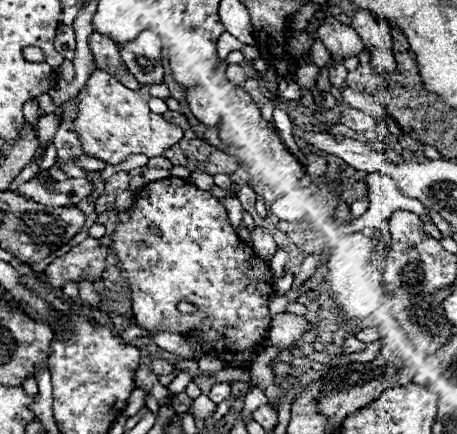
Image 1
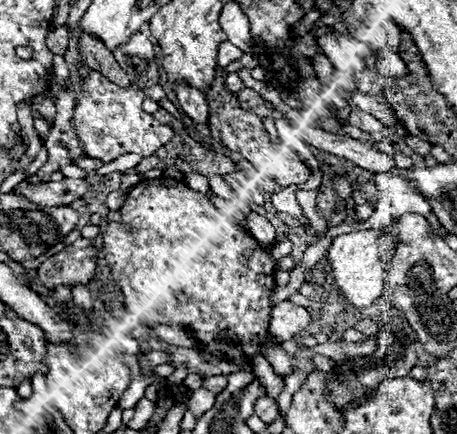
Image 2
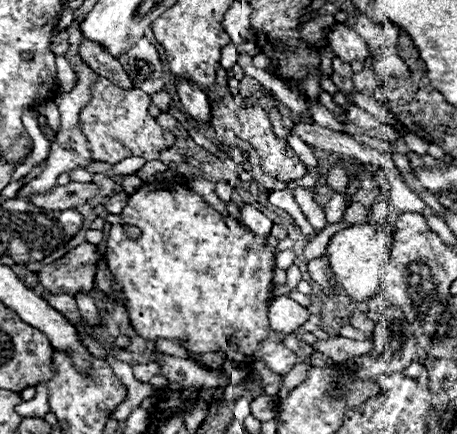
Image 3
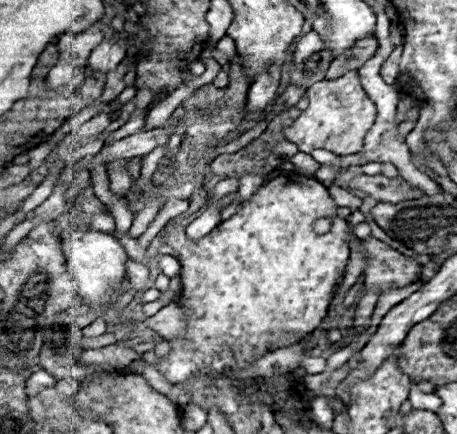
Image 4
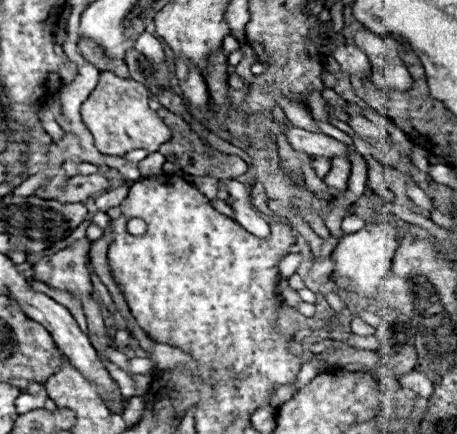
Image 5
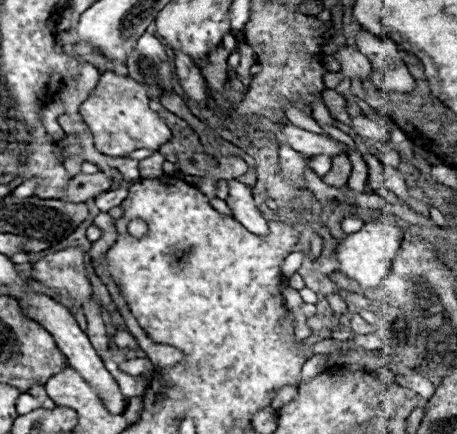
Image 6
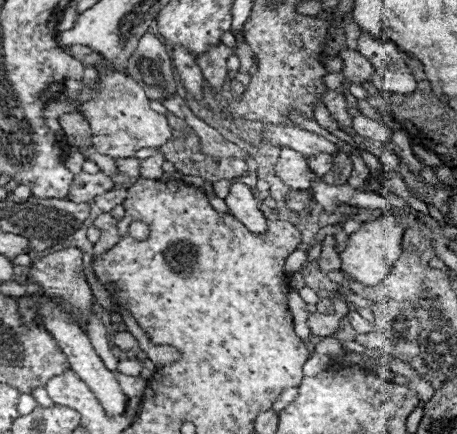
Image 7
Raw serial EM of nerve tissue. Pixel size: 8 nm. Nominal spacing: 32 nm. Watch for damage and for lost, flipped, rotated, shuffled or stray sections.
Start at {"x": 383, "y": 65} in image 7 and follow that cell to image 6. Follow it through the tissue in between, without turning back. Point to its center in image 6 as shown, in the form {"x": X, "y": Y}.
{"x": 389, "y": 70}

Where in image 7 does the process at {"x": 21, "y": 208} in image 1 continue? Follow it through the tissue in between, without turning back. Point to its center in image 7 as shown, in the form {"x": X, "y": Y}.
{"x": 44, "y": 222}

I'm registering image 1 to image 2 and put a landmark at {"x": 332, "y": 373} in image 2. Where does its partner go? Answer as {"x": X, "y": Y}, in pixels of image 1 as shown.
{"x": 332, "y": 382}

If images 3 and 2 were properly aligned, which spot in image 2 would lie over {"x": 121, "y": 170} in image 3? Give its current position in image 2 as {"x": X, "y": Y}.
{"x": 117, "y": 167}

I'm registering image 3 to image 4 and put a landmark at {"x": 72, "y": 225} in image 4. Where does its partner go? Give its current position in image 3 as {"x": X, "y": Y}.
{"x": 384, "y": 218}

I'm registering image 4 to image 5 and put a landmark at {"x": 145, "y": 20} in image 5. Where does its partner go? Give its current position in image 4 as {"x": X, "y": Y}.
{"x": 311, "y": 20}

